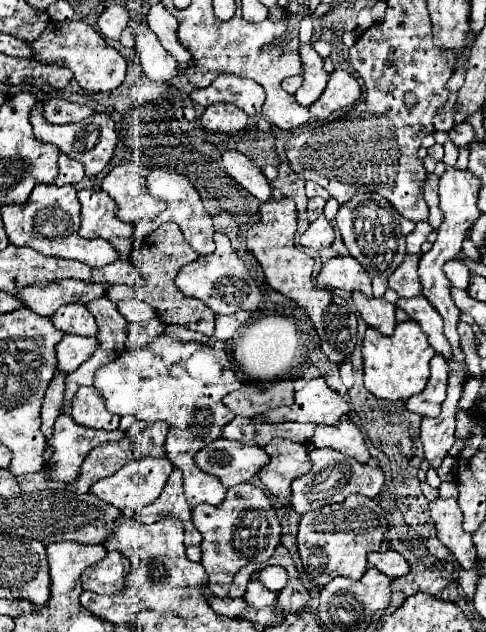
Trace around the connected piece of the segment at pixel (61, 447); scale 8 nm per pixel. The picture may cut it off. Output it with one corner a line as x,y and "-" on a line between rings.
61,414
55,422
53,436
47,440
47,446
51,448
51,460
47,460
45,468
49,470
49,480
59,482
73,482
81,470
83,460
87,454
107,442
107,440
121,440
121,430
95,430
95,428
83,428
81,424
75,424
71,416

